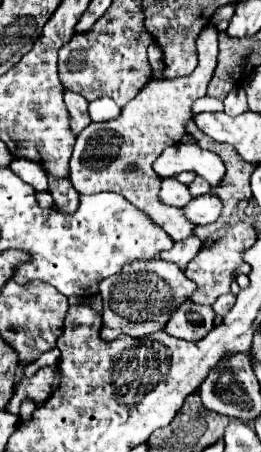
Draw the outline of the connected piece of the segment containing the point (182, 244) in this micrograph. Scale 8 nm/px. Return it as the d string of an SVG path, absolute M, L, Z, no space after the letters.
M192 236L192 238L186 238L186 240L176 242L176 246L174 246L172 250L160 252L158 258L170 260L170 262L174 262L180 270L184 270L184 268L188 266L188 262L198 254L200 248L202 248L202 242L200 242L196 236Z

